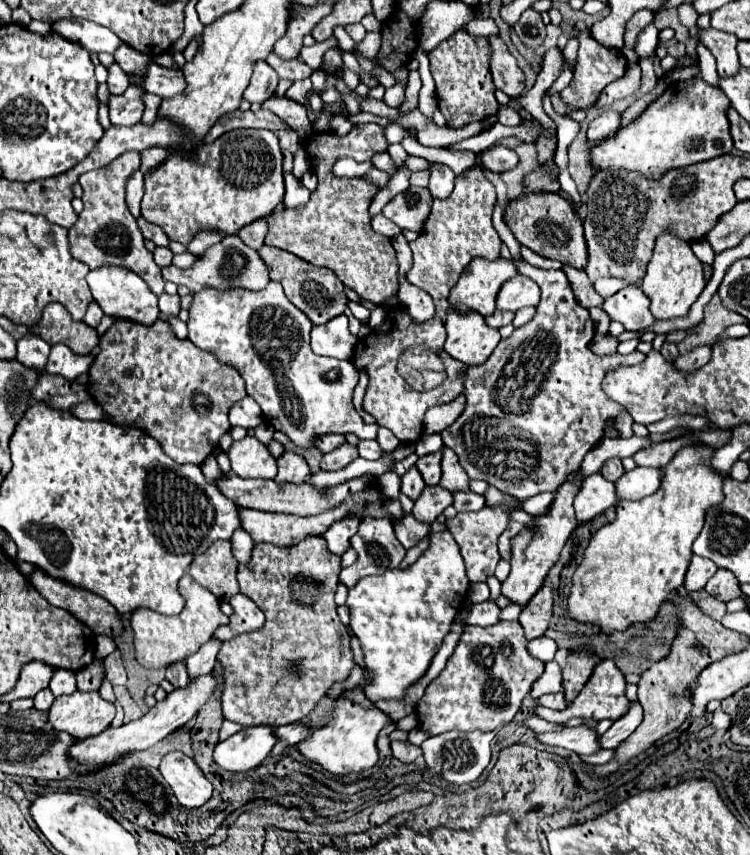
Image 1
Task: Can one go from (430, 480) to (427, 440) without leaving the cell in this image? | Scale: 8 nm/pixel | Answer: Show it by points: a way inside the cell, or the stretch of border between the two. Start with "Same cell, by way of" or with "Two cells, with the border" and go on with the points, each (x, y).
Two cells, with the border (420, 457), (442, 450)

